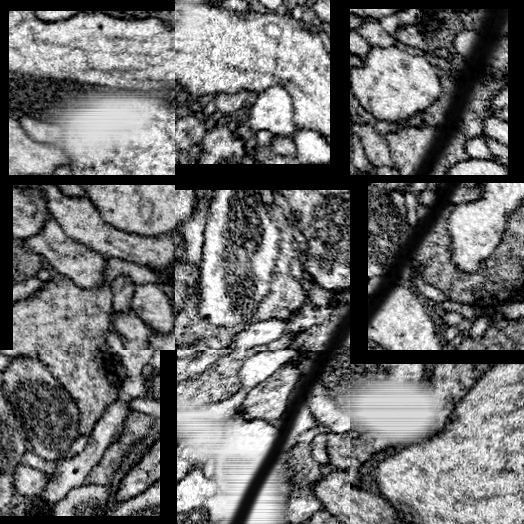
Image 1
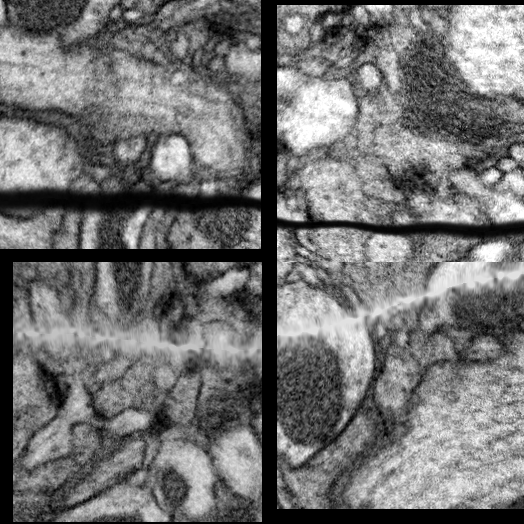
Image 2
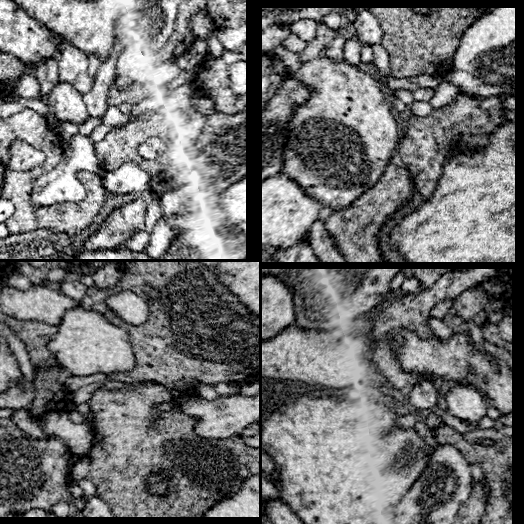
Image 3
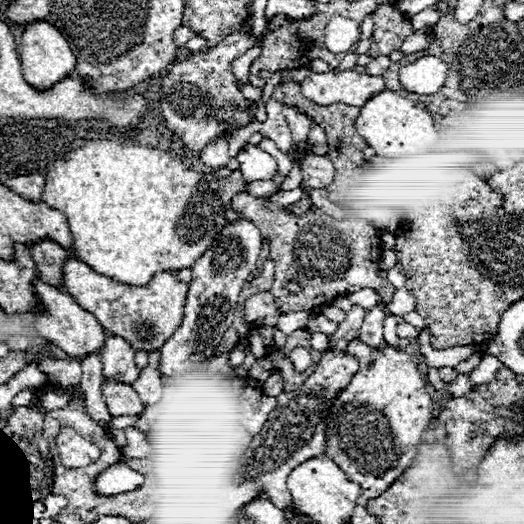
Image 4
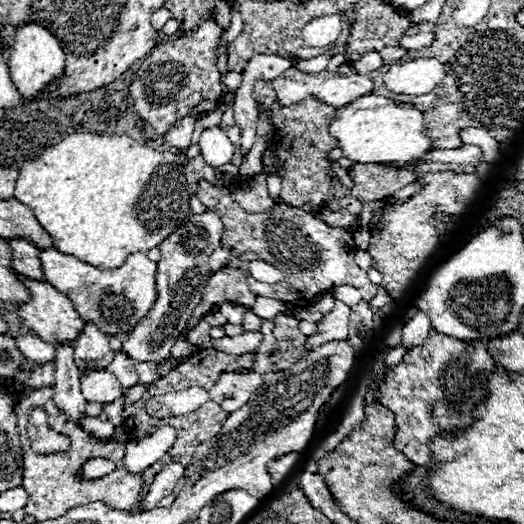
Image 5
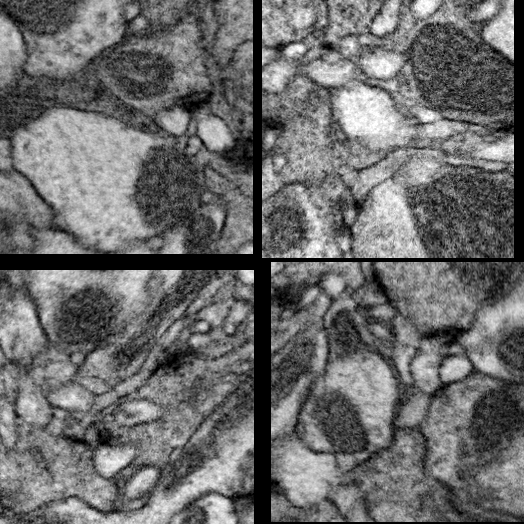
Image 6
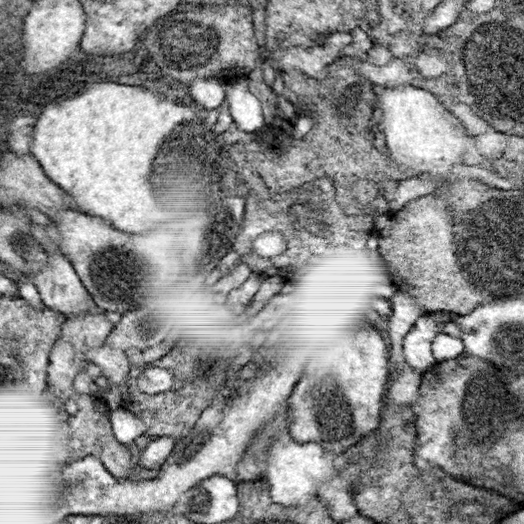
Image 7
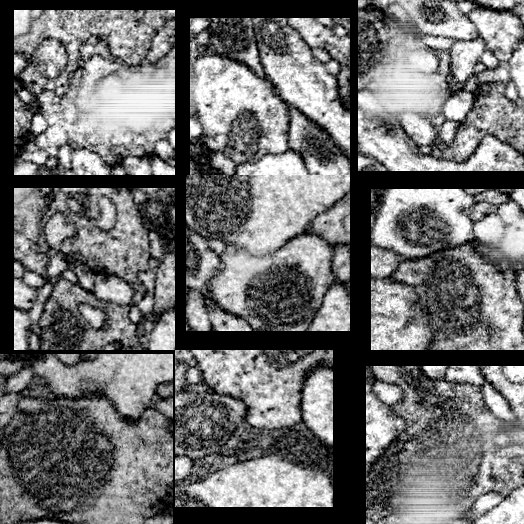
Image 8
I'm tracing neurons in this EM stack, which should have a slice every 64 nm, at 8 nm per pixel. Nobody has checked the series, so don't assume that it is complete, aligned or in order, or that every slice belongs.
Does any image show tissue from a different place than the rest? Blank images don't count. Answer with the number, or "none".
none

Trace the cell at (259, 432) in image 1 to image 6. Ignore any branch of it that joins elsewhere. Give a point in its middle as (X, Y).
(211, 518)

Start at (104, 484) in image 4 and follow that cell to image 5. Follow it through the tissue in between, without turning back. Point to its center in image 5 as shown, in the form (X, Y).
(92, 469)

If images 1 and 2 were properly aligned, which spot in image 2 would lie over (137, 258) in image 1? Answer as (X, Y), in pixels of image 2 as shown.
(6, 239)

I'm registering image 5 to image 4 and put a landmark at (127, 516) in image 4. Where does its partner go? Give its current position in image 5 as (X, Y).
(101, 507)

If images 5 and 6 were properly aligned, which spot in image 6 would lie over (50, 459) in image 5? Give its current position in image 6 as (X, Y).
(23, 454)

